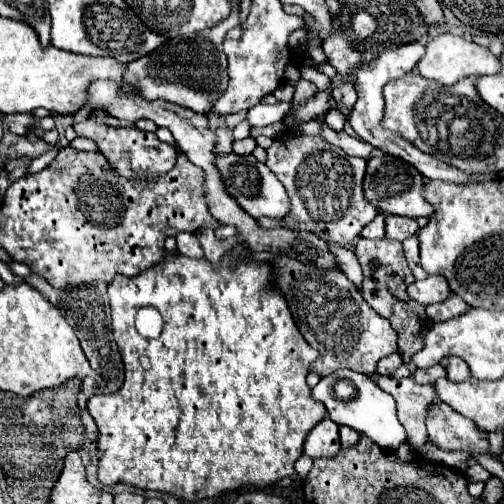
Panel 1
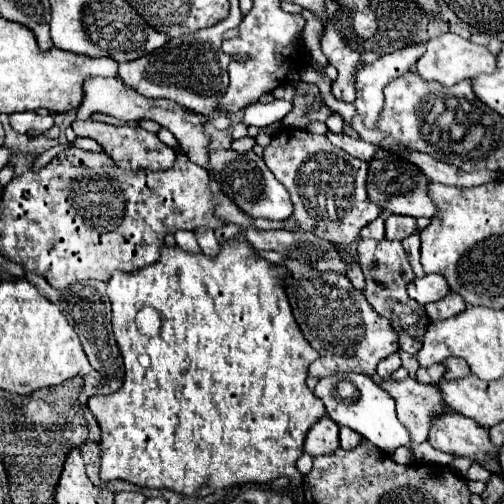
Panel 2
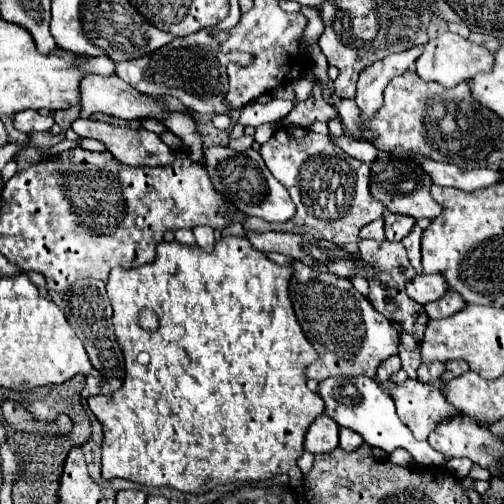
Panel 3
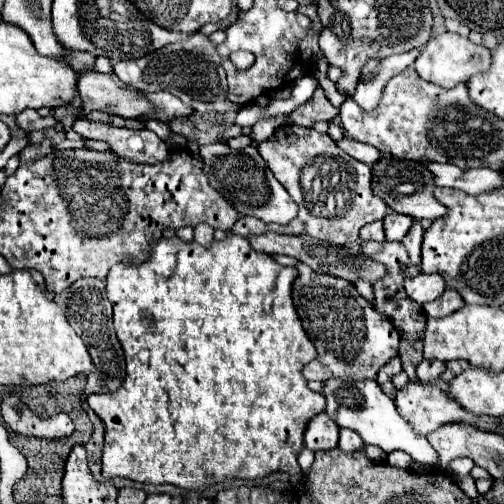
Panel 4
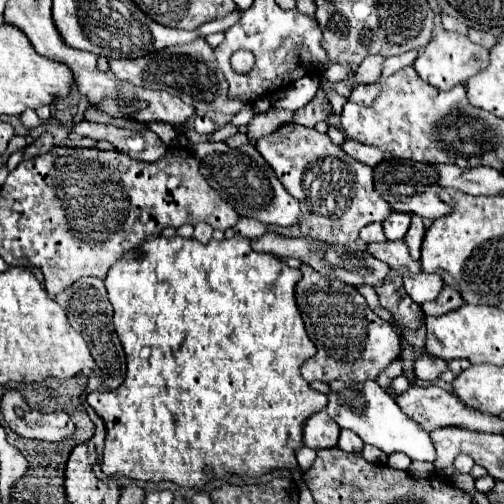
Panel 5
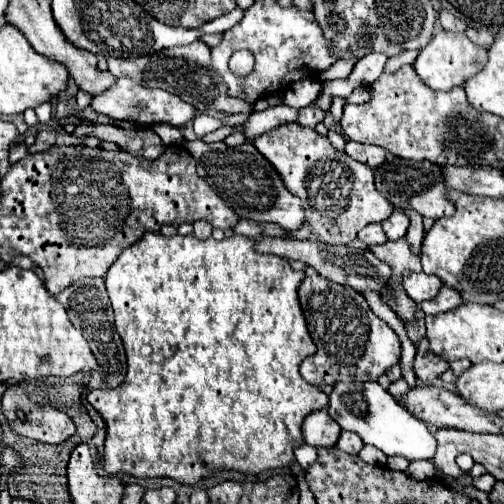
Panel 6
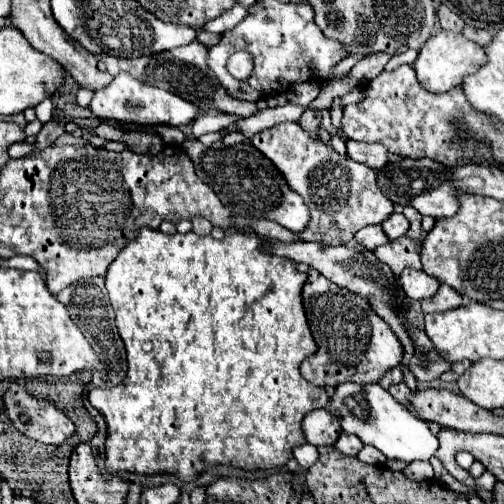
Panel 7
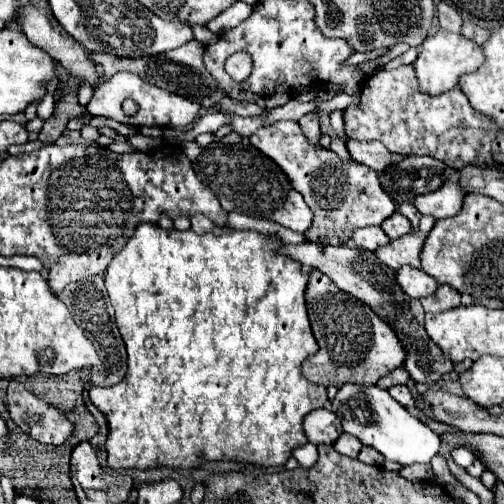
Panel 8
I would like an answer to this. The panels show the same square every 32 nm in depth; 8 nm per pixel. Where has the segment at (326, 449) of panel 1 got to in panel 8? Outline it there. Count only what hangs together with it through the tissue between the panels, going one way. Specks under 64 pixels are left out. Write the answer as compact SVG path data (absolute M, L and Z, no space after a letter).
M320 408L320 410L312 410L304 418L304 432L308 440L316 446L334 444L338 436L342 434L342 424L340 424L340 418L332 410Z

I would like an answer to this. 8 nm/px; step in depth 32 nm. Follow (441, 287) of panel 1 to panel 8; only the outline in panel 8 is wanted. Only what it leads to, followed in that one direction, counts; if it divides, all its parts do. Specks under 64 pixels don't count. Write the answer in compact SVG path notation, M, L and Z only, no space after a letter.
M402 266L396 272L396 280L398 280L398 284L402 286L402 290L410 298L428 296L438 286L438 282L432 276L428 276L424 270L418 270L418 268L412 268L412 266Z

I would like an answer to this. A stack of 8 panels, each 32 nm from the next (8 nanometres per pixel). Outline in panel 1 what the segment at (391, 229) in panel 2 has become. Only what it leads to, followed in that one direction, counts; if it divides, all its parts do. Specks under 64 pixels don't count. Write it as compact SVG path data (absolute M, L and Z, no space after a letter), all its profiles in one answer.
M386 216L386 238L388 240L404 240L418 232L418 224L414 218L406 216Z

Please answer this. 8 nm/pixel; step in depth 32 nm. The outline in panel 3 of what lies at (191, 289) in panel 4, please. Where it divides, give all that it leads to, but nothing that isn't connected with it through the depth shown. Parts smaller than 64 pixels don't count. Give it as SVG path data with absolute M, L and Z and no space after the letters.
M228 236L214 244L212 252L206 252L200 246L186 246L178 240L160 242L156 246L156 256L152 262L140 268L114 268L106 282L106 292L114 308L114 334L116 340L126 354L126 378L120 390L110 396L90 396L88 406L102 422L104 428L104 442L102 442L102 478L126 478L138 484L148 486L172 486L182 492L204 494L220 484L228 484L234 480L266 480L274 474L288 474L291 487L303 484L304 475L300 471L296 460L304 450L304 434L312 422L312 418L324 412L324 400L320 394L310 392L306 386L304 368L316 360L316 350L304 336L292 302L290 302L290 280L294 270L290 266L274 264L266 254L252 248L248 238Z

